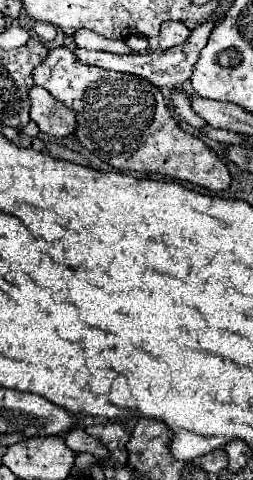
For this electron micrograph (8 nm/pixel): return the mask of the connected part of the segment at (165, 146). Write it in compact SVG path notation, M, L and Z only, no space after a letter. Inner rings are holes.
M58 47L48 53L44 63L32 71L36 85L50 91L54 99L64 103L76 115L74 137L92 151L104 163L122 169L122 171L140 171L140 173L160 173L180 181L190 181L210 191L222 191L230 187L230 171L226 163L198 137L184 131L180 123L172 117L172 111L164 103L160 89L156 89L146 79L136 79L134 75L124 75L116 71L106 71L100 67L88 67L74 61L74 53L68 47Z

